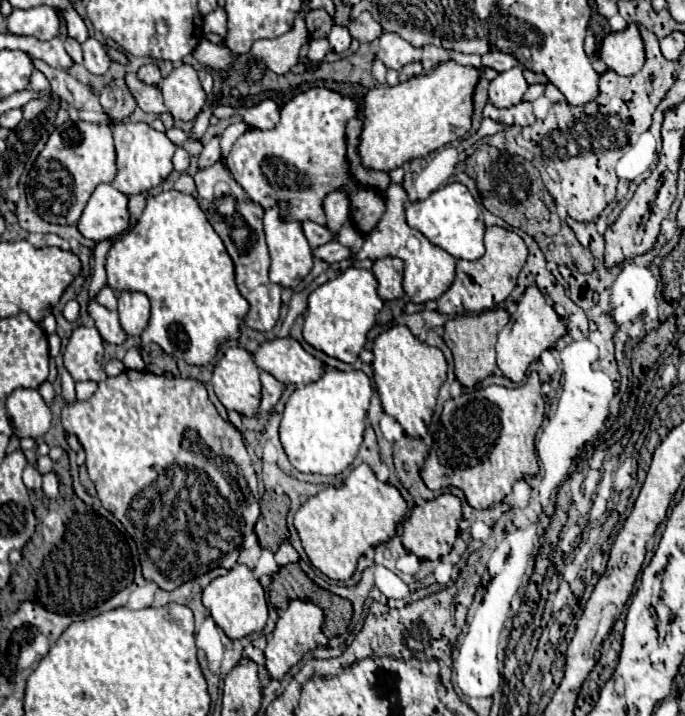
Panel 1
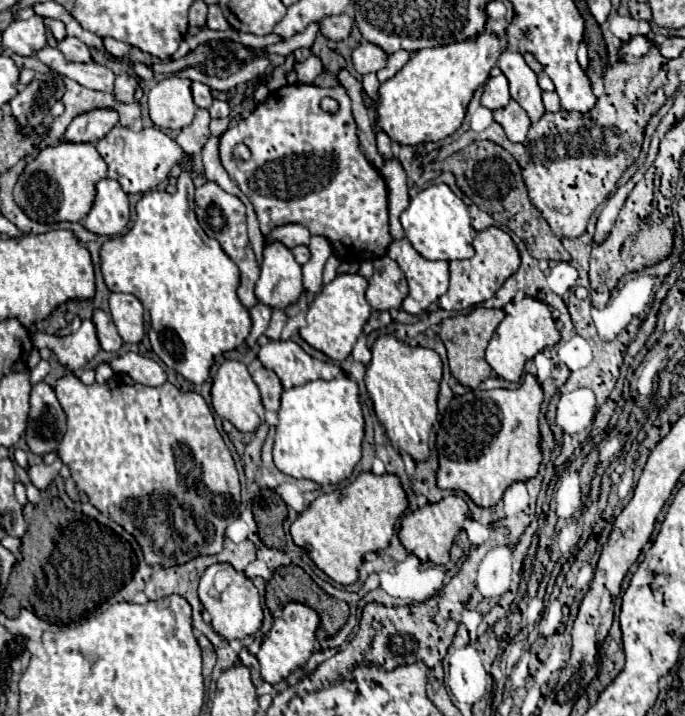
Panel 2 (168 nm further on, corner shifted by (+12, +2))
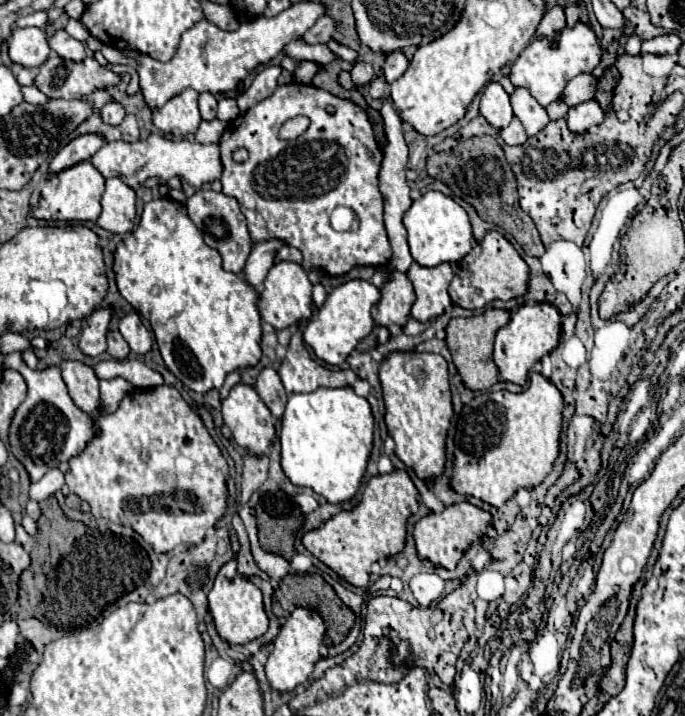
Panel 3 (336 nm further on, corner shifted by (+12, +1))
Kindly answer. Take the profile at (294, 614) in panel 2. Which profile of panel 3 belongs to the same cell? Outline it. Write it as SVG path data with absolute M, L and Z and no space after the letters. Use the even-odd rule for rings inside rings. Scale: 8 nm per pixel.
M296 607L290 617L286 619L286 623L282 625L276 641L272 643L272 653L268 655L266 661L266 677L270 681L270 687L284 693L284 691L292 691L298 685L302 685L310 673L314 671L316 661L320 659L320 643L324 637L324 621L322 617L312 611L312 609L304 609L304 607Z

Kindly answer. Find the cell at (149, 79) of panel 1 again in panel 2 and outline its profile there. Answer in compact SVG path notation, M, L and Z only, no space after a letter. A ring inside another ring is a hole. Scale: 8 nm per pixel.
M120 74L120 76L116 78L116 92L114 92L114 96L116 96L118 100L122 100L122 102L134 102L134 92L136 92L136 88L138 88L138 82L136 82L134 76L130 76L130 74Z

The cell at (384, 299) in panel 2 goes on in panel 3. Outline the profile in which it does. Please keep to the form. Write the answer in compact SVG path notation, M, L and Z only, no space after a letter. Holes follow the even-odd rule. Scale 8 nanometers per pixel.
M394 271L390 281L382 287L380 303L372 307L372 319L376 325L382 327L390 327L390 325L404 327L414 301L416 295L410 279L404 273Z

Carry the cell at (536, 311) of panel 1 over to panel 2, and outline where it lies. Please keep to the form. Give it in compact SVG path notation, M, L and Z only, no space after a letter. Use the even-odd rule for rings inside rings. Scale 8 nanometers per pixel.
M524 296L522 300L514 302L514 310L506 314L504 320L498 324L498 328L494 330L494 336L486 348L486 362L500 378L516 382L520 380L524 364L538 352L542 352L546 346L556 344L558 340L560 332L554 324L550 308L532 296Z

